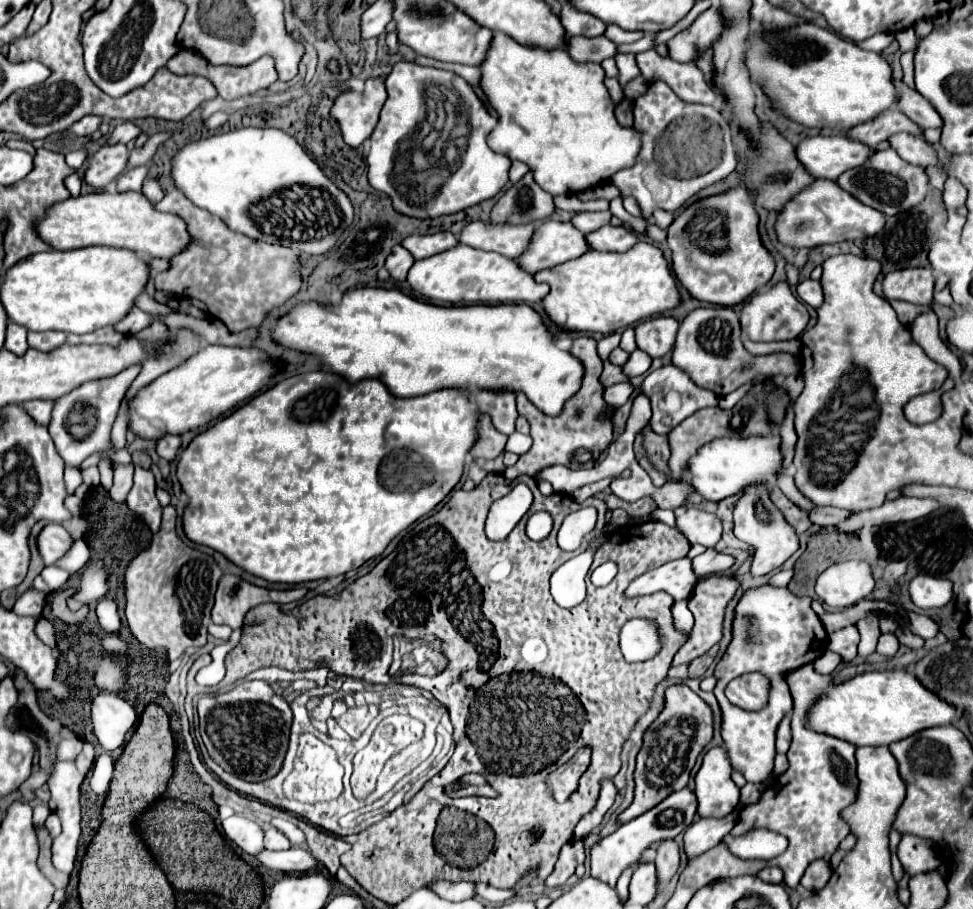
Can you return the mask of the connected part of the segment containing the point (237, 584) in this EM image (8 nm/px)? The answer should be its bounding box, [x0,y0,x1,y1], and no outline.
[213,576,307,628]

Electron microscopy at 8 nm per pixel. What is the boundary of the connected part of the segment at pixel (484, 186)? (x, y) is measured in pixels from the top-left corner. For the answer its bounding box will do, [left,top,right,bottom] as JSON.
[367,62,511,218]

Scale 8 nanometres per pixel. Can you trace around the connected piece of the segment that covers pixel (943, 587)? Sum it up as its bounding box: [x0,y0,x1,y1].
[909,574,953,608]

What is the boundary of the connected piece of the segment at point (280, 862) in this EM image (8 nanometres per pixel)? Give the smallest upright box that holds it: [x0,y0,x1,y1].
[257,848,317,874]

